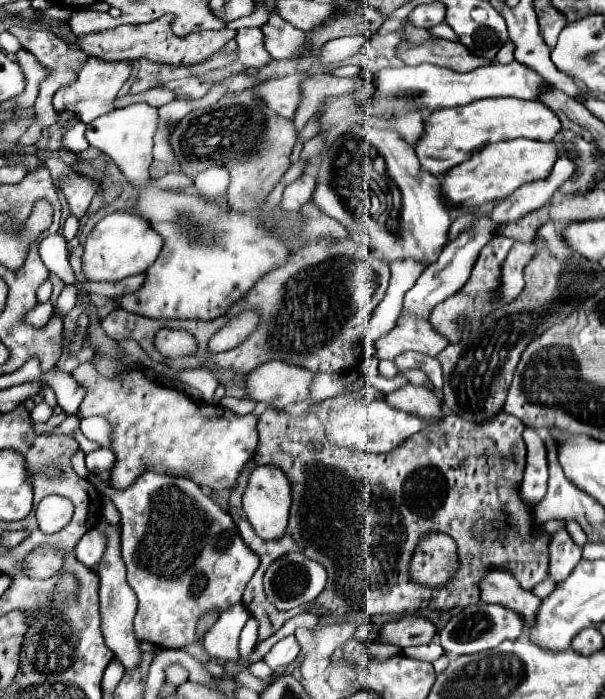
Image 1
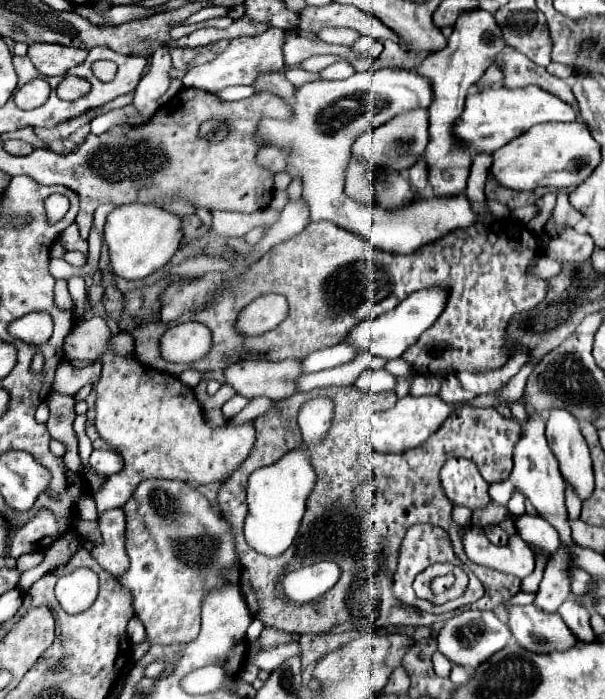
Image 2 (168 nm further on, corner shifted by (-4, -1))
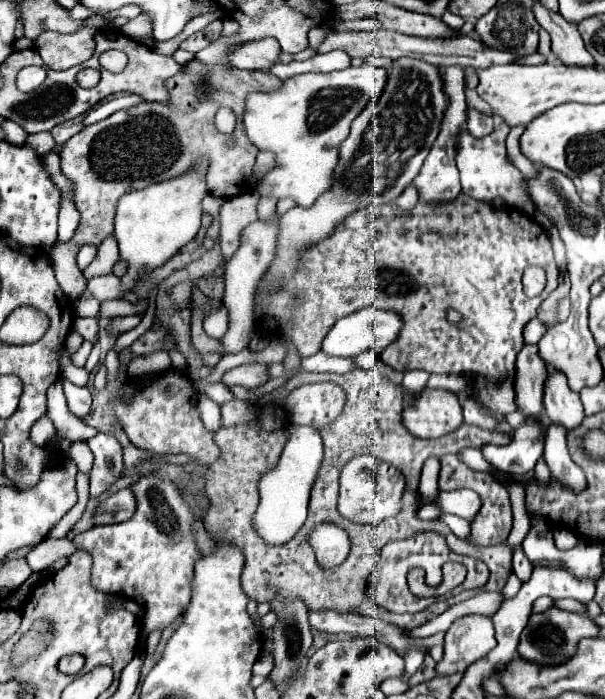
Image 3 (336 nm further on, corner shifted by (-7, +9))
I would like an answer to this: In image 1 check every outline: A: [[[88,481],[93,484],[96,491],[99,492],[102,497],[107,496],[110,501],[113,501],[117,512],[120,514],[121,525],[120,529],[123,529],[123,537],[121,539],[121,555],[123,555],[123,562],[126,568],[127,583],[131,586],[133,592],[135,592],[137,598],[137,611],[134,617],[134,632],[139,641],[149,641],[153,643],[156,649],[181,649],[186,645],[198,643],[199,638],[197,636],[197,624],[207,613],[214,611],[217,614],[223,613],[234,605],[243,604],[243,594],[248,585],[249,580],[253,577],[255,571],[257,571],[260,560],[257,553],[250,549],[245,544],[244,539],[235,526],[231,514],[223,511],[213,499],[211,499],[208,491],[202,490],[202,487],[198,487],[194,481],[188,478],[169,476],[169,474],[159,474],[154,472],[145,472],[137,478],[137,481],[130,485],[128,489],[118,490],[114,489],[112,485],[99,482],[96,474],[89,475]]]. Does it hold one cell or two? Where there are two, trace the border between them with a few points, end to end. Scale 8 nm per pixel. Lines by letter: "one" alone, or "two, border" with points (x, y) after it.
A: one

